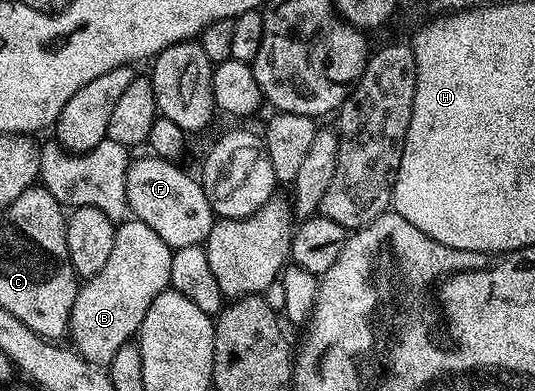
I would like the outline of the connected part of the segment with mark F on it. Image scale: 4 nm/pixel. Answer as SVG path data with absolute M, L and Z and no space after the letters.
M137 156L126 175L126 199L131 216L146 223L146 227L155 231L162 238L162 243L172 249L203 245L212 230L214 214L201 182L195 176L192 178L186 170L179 169L171 160L147 156Z

